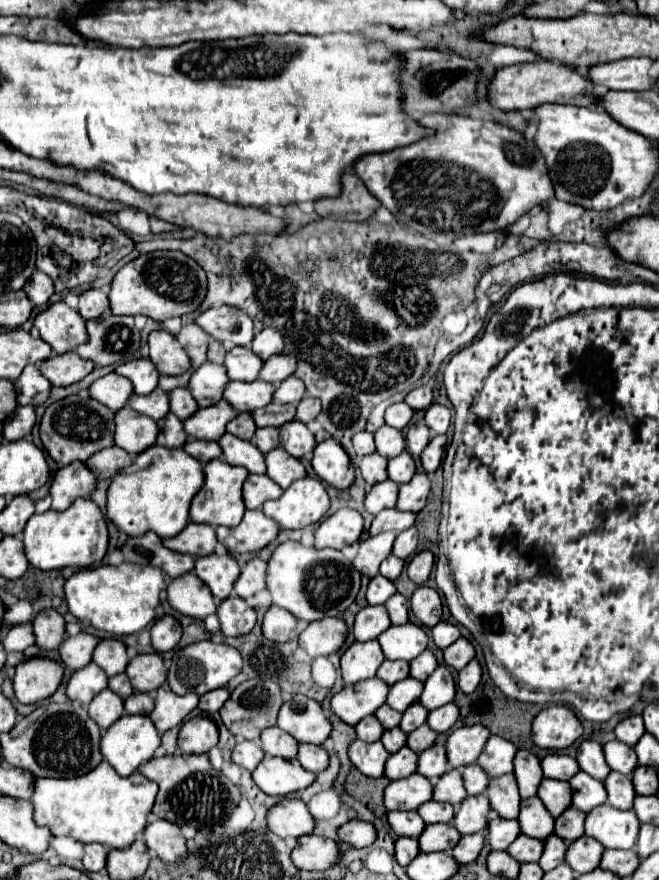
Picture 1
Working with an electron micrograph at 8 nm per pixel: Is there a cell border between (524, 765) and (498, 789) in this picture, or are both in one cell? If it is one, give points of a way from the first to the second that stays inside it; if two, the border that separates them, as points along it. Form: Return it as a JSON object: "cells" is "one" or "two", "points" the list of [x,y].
{"cells":"two","points":[[514,773],[515,778],[517,779],[519,794],[521,795],[522,799]]}

